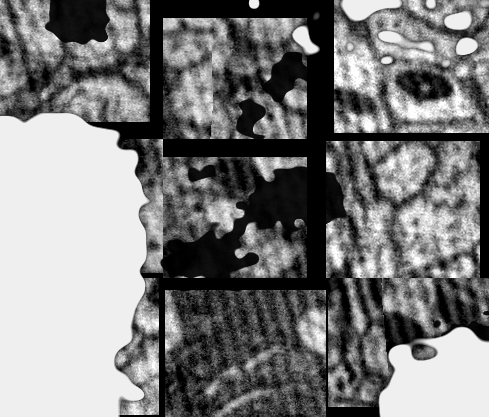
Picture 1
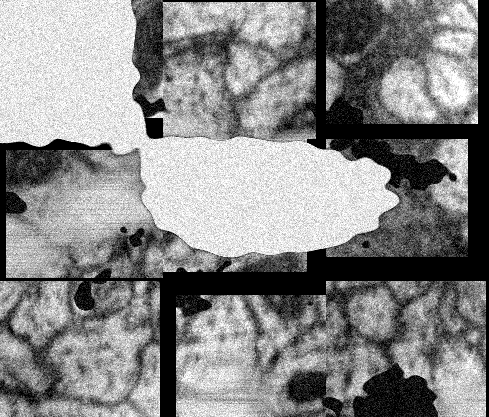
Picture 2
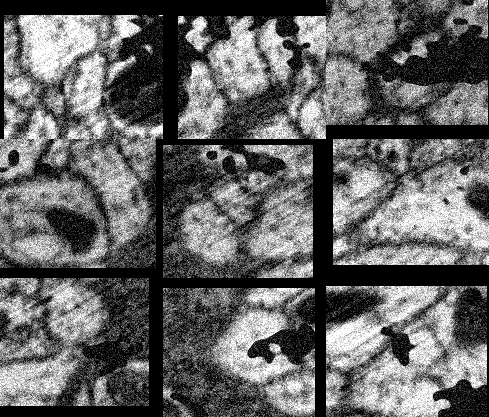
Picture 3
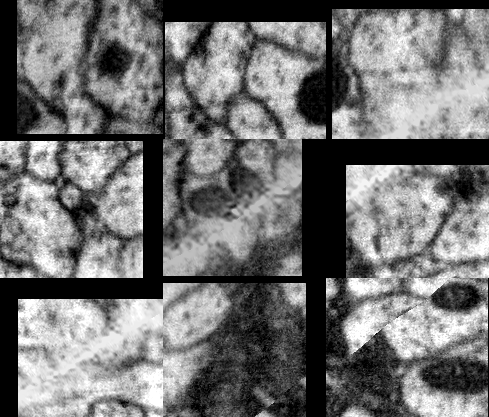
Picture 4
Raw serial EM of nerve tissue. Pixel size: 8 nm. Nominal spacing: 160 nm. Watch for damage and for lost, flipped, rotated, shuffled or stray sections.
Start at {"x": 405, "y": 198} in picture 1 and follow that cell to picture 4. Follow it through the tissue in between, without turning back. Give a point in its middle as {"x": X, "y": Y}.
{"x": 246, "y": 119}

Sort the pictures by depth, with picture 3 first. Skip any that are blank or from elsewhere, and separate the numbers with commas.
3, 2, 1, 4

